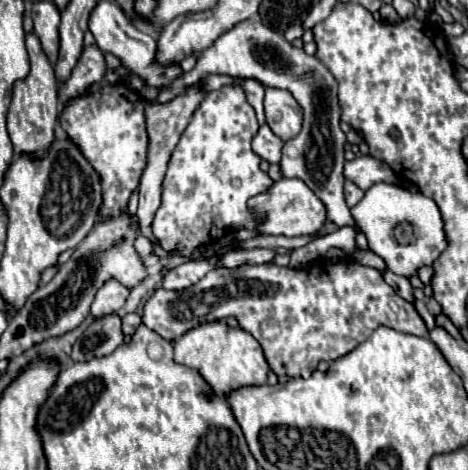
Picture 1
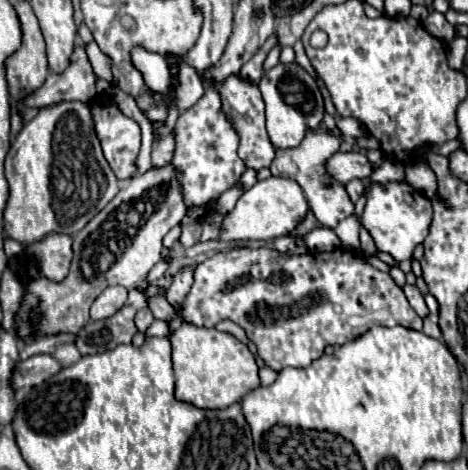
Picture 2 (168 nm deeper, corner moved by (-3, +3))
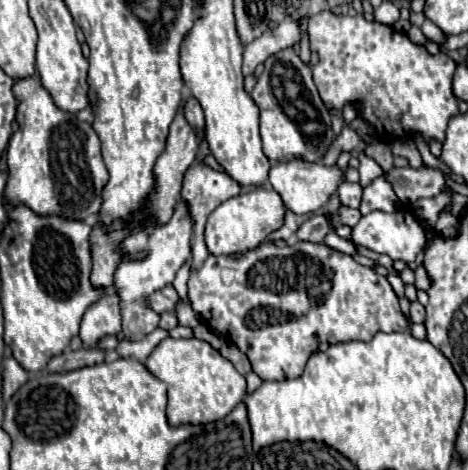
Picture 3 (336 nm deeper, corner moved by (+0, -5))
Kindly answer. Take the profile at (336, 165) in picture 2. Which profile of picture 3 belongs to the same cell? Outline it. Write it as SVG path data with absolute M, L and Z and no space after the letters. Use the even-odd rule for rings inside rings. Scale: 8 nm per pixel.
M290 160L270 168L270 186L282 196L288 210L294 214L308 214L324 208L332 194L338 192L338 186L344 182L344 170L340 166L324 166L320 162Z

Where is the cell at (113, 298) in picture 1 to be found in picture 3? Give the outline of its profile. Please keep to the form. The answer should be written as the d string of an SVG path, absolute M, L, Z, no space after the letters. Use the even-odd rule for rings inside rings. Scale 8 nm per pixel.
M104 294L98 302L90 304L80 324L80 338L84 346L94 346L98 338L116 334L122 328L122 306L116 294Z

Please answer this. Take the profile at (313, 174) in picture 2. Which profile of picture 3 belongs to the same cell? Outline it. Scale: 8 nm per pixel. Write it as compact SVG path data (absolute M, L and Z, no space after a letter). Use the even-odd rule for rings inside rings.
M340 206L336 212L326 212L326 218L330 222L330 228L336 230L340 226L354 226L360 220L360 212L350 210L348 206Z

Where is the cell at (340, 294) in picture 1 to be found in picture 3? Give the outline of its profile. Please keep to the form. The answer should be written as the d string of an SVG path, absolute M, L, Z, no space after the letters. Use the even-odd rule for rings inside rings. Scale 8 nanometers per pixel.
M264 242L256 250L242 254L240 260L210 254L204 264L190 274L188 300L192 310L200 314L202 322L212 332L228 336L250 358L252 370L262 380L288 380L302 376L308 358L322 342L368 342L376 332L410 330L410 320L400 310L398 296L384 276L354 262L348 254L312 242L296 242L286 248Z

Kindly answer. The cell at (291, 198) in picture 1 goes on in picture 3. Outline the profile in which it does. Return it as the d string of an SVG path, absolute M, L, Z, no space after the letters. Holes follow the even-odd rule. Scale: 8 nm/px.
M266 188L244 192L242 196L234 196L226 200L208 216L204 242L210 254L216 254L216 256L254 250L266 240L268 234L276 232L284 224L284 214L286 214L286 206L278 196L278 192L266 190Z

